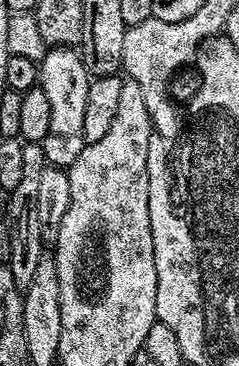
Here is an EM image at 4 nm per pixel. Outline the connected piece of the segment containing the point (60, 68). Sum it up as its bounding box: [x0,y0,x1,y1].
[38,47,90,169]

